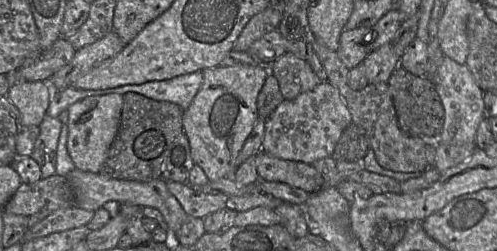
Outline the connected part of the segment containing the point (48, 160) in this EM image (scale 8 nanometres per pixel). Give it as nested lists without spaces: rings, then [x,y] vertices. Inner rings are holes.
[[[46,114],[38,126],[40,133],[31,157],[40,166],[43,179],[56,174],[56,150],[62,125],[58,118]]]

